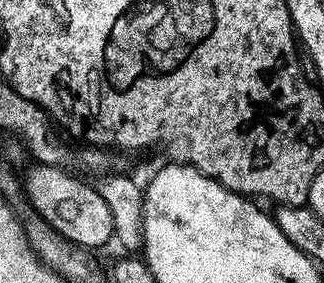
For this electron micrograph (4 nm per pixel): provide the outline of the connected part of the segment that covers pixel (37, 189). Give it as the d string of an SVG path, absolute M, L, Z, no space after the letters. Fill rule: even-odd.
M42 162L30 165L30 170L23 174L23 189L33 211L49 225L50 230L77 246L96 251L96 246L105 246L113 238L113 217L111 208L99 196L92 181L84 182L61 166L48 166Z

